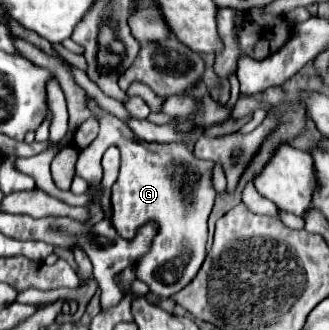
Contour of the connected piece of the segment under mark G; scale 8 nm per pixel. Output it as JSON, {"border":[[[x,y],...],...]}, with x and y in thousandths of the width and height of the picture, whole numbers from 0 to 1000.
{"border":[[[274,288],[261,312],[280,348],[298,355],[304,403],[261,452],[243,458],[231,530],[255,536],[267,555],[298,555],[310,518],[310,464],[334,439],[353,439],[365,452],[365,524],[353,555],[340,561],[340,676],[353,700],[383,724],[407,718],[413,694],[456,664],[486,682],[456,773],[438,773],[438,785],[413,797],[413,815],[419,845],[432,845],[468,894],[480,894],[486,906],[517,906],[596,839],[626,779],[626,670],[657,597],[638,548],[644,494],[596,482],[565,445],[486,445],[480,433],[413,421],[383,373],[371,373],[334,336],[316,336]]]}

